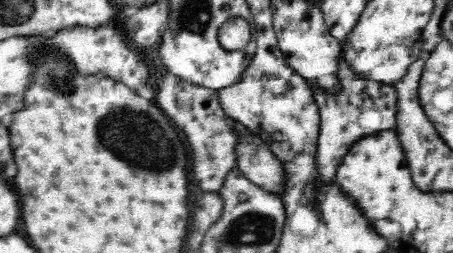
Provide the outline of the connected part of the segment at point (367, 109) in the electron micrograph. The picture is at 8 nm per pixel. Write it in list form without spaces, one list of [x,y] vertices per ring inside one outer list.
[[[343,49],[336,55],[336,85],[333,91],[315,84],[314,97],[320,110],[321,126],[318,139],[319,178],[333,179],[339,165],[354,143],[375,137],[379,131],[394,130],[398,115],[398,91],[394,84],[369,79],[356,72]]]

